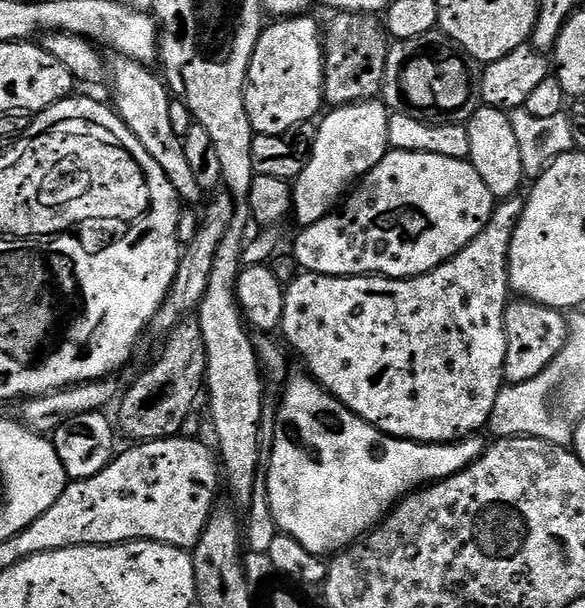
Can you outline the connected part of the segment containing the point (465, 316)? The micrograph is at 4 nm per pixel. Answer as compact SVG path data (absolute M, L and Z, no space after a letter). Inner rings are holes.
M513 196L495 203L486 228L466 248L462 248L449 262L444 262L428 274L417 278L385 278L383 276L361 276L359 278L335 278L325 274L297 273L297 278L284 287L284 307L280 330L288 337L287 345L297 350L308 361L307 373L311 374L325 390L330 390L336 399L346 404L362 420L376 426L383 434L395 438L406 438L410 442L454 442L475 435L488 425L488 417L494 408L500 387L505 385L506 324L504 313L510 301L508 285L508 253L514 228L524 211L525 199Z

